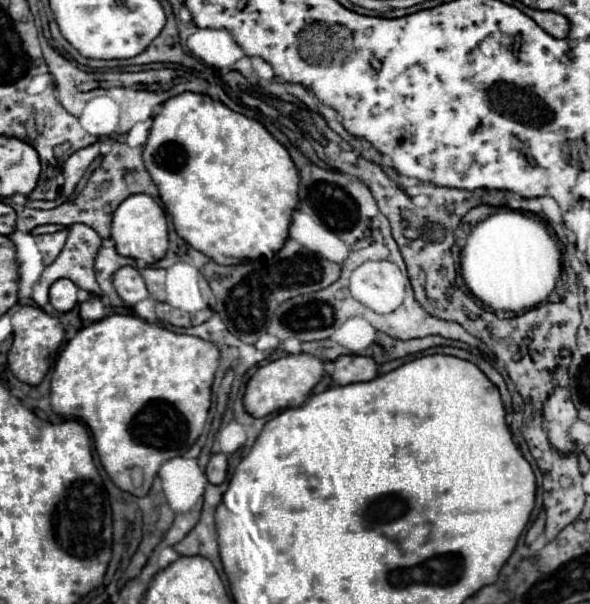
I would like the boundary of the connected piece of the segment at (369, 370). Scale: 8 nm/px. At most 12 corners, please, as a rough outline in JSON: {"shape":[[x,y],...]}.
{"shape":[[344,355],[334,361],[334,385],[372,381],[372,357]]}

